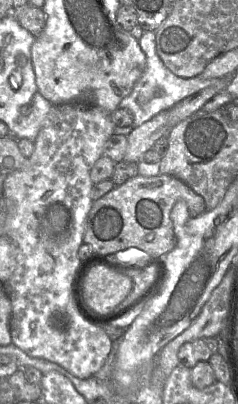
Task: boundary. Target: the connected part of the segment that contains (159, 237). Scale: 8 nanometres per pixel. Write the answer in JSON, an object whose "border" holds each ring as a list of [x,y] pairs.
{"border":[[[161,173],[150,177],[138,174],[93,201],[83,243],[88,244],[97,255],[136,248],[151,257],[163,257],[176,244],[170,212],[179,200],[186,203],[191,217],[197,217],[206,211],[204,199],[178,178]]]}

